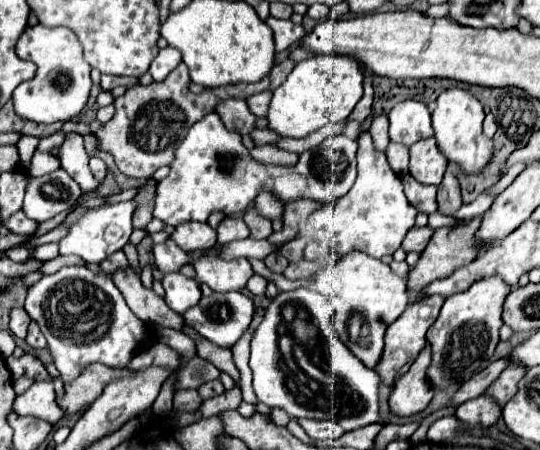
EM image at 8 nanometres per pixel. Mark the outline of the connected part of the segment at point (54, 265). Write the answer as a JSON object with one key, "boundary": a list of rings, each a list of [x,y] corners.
{"boundary":[[[59,255],[58,257],[45,262],[39,269],[39,271],[44,275],[50,275],[61,269],[61,266],[69,266],[69,265],[85,265],[85,262],[74,255],[73,256]]]}

